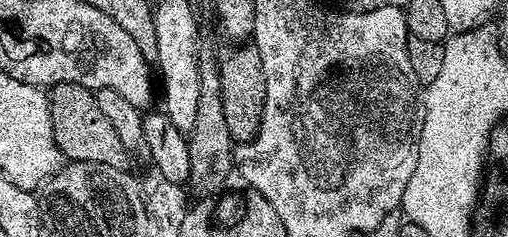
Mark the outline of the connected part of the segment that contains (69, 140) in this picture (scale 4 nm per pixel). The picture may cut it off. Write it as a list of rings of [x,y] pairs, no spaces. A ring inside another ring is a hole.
[[[59,82],[51,87],[50,101],[52,104],[52,128],[56,133],[56,145],[65,159],[72,162],[96,162],[98,165],[123,167],[128,154],[124,151],[125,139],[110,124],[110,120],[98,108],[95,93],[82,84]]]

